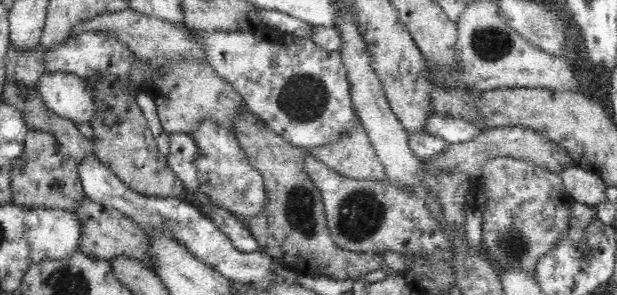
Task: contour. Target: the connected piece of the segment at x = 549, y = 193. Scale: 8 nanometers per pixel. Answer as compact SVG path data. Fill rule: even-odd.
M499 157L483 165L483 171L481 176L476 178L476 183L483 189L487 200L483 209L481 240L481 247L486 257L499 272L501 269L522 269L523 272L536 276L539 259L555 245L559 245L559 237L563 235L565 229L568 229L570 208L575 200L565 190L562 177L533 162L513 157Z

